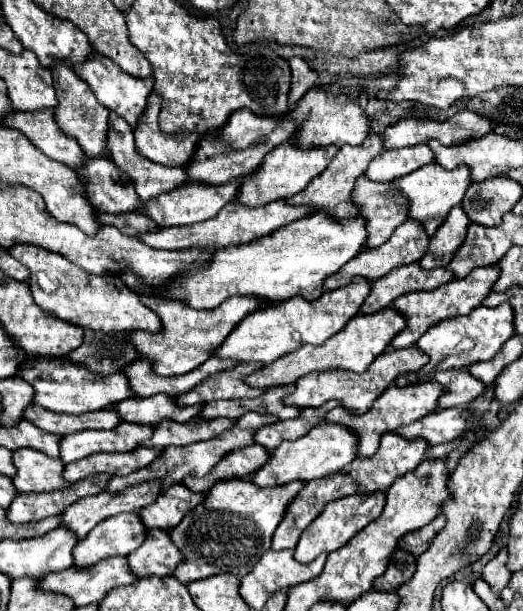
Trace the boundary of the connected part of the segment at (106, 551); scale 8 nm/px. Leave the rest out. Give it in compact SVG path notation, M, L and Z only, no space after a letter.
M136 512L102 520L102 524L90 530L90 536L86 536L86 540L80 540L74 546L74 566L90 568L112 556L128 556L134 548L138 548L138 544L142 544L144 536L146 528Z

